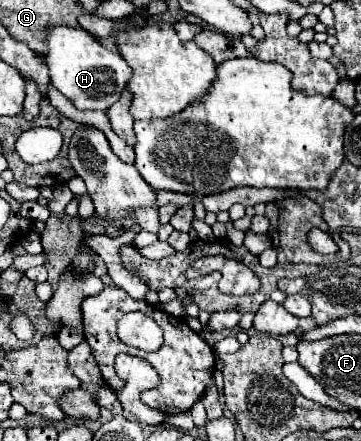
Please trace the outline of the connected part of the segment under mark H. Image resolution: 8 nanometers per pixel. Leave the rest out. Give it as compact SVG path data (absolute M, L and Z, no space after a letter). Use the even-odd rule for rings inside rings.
M57 25L55 29L47 29L45 61L49 67L51 85L61 91L79 111L107 111L121 97L131 77L131 67L123 61L123 57L105 49L89 31L81 27Z

